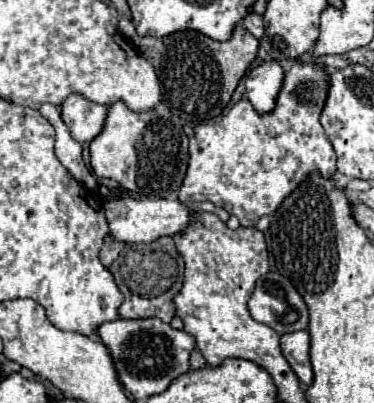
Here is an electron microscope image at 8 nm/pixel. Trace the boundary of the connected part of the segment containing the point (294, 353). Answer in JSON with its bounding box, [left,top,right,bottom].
[281,331,313,387]

